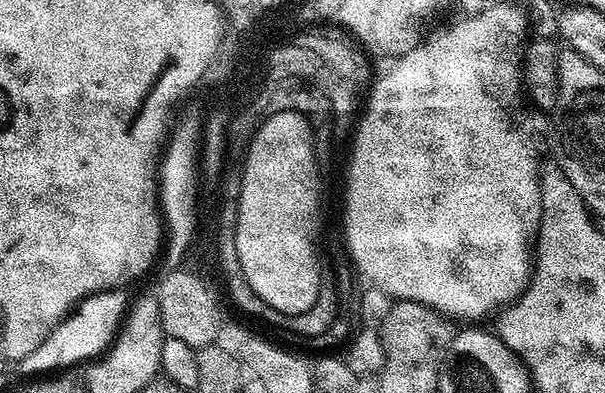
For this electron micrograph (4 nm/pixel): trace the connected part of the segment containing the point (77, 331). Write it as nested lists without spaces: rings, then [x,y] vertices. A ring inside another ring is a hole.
[[[105,290],[99,294],[91,294],[82,300],[79,305],[66,316],[63,321],[55,326],[53,332],[43,338],[33,353],[26,355],[18,361],[18,369],[27,376],[33,376],[35,372],[49,374],[83,360],[88,361],[102,355],[114,341],[120,324],[125,316],[129,298],[122,290]]]

